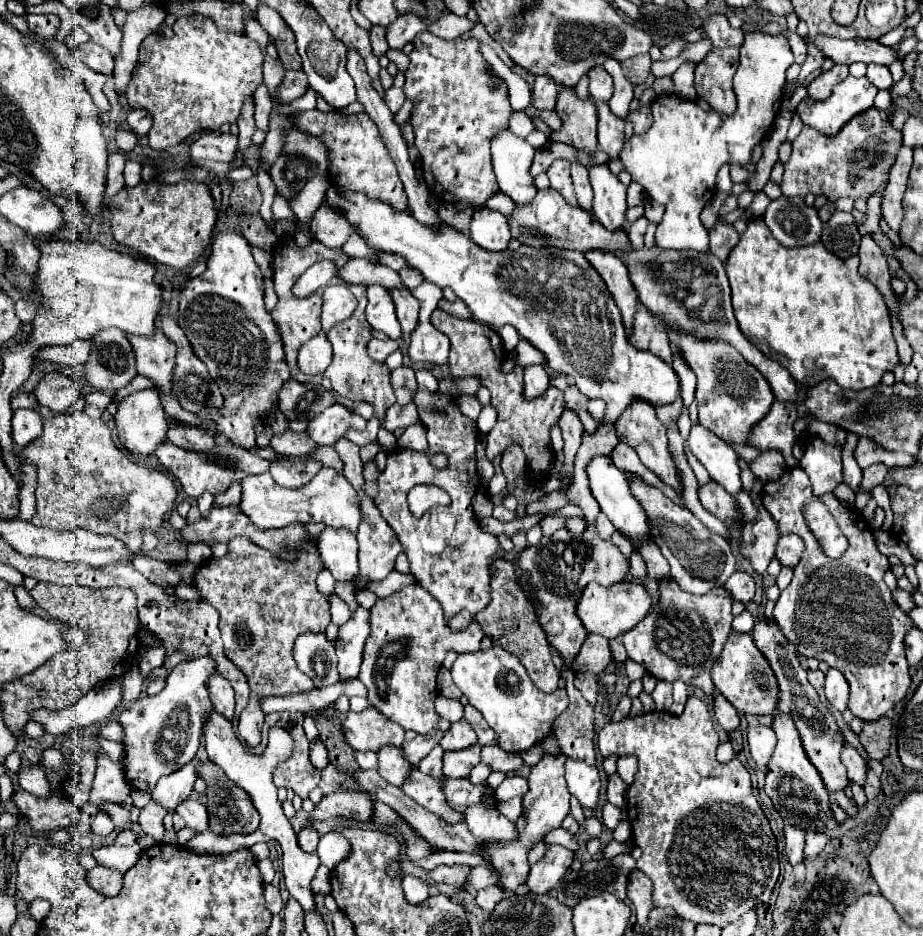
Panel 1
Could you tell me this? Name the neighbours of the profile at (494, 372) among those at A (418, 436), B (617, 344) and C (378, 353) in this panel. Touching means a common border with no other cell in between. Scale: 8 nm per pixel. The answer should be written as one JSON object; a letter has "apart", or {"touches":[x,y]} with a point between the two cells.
{"A":"apart","B":{"touches":[484,323]},"C":"apart"}

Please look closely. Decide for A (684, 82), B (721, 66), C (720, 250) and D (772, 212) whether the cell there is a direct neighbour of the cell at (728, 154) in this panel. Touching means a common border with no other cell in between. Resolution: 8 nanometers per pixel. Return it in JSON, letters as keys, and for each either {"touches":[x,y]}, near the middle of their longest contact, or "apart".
{"A":{"touches":[683,98]},"B":{"touches":[732,89]},"C":{"touches":[708,241]},"D":"apart"}

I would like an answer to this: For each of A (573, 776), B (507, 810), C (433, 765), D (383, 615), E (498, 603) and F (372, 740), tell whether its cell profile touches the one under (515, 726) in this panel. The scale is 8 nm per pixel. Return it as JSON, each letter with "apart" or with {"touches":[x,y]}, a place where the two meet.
{"A":"apart","B":"apart","C":"apart","D":{"touches":[468,652]},"E":{"touches":[525,669]},"F":"apart"}

